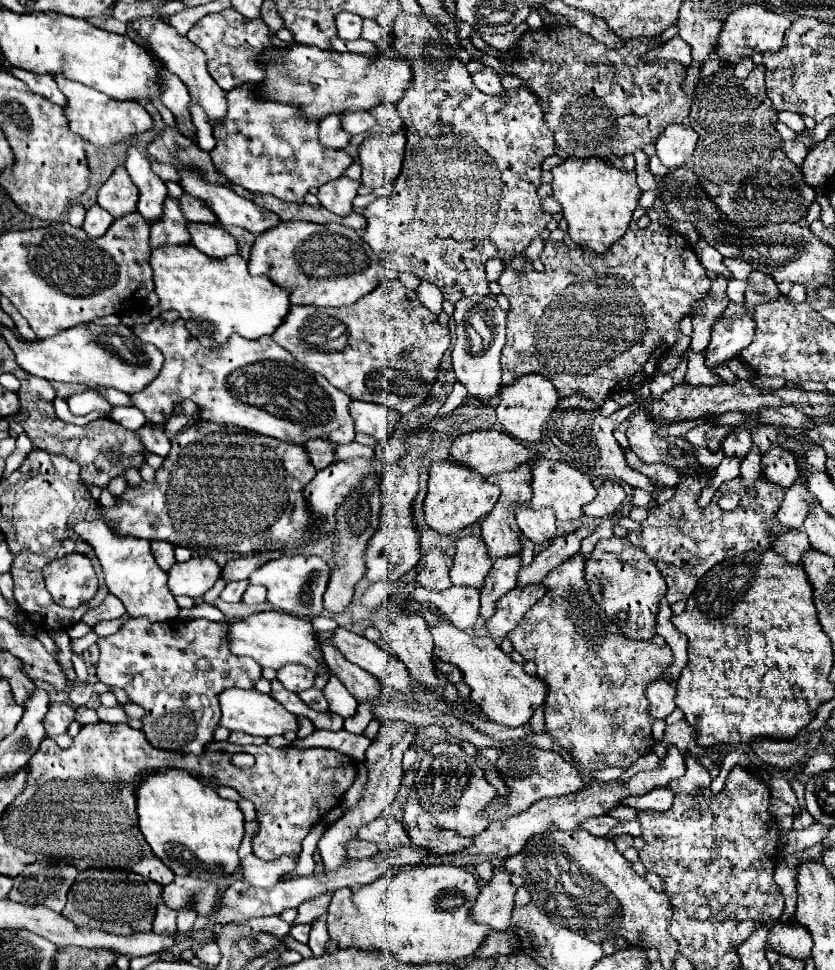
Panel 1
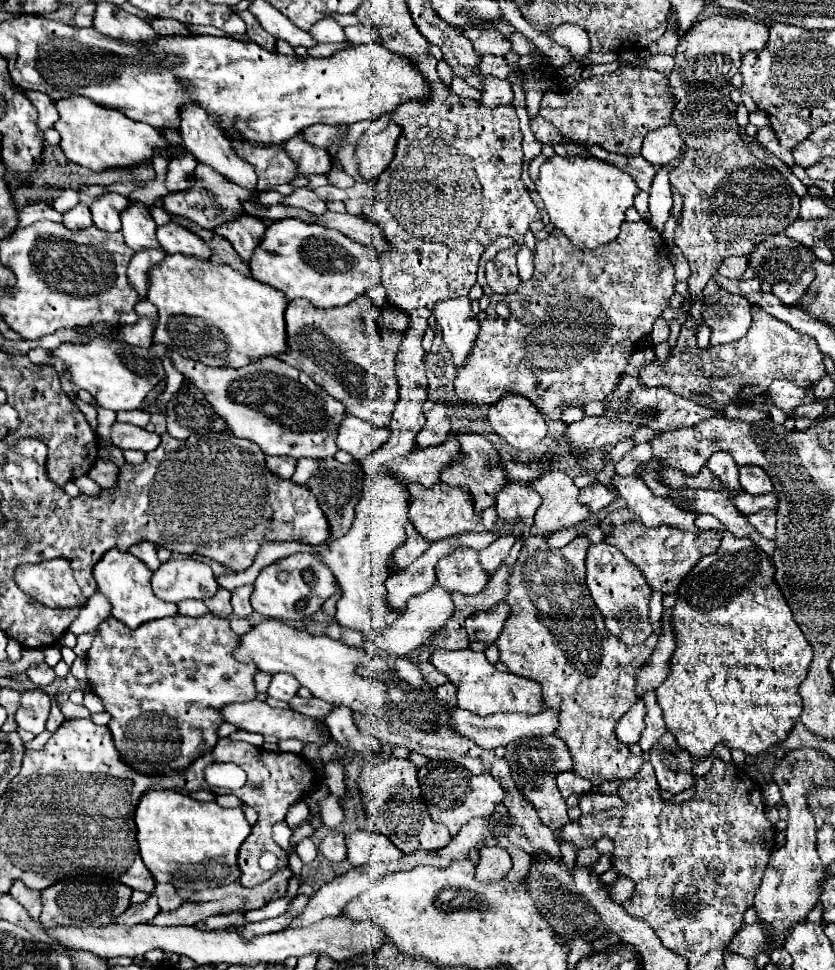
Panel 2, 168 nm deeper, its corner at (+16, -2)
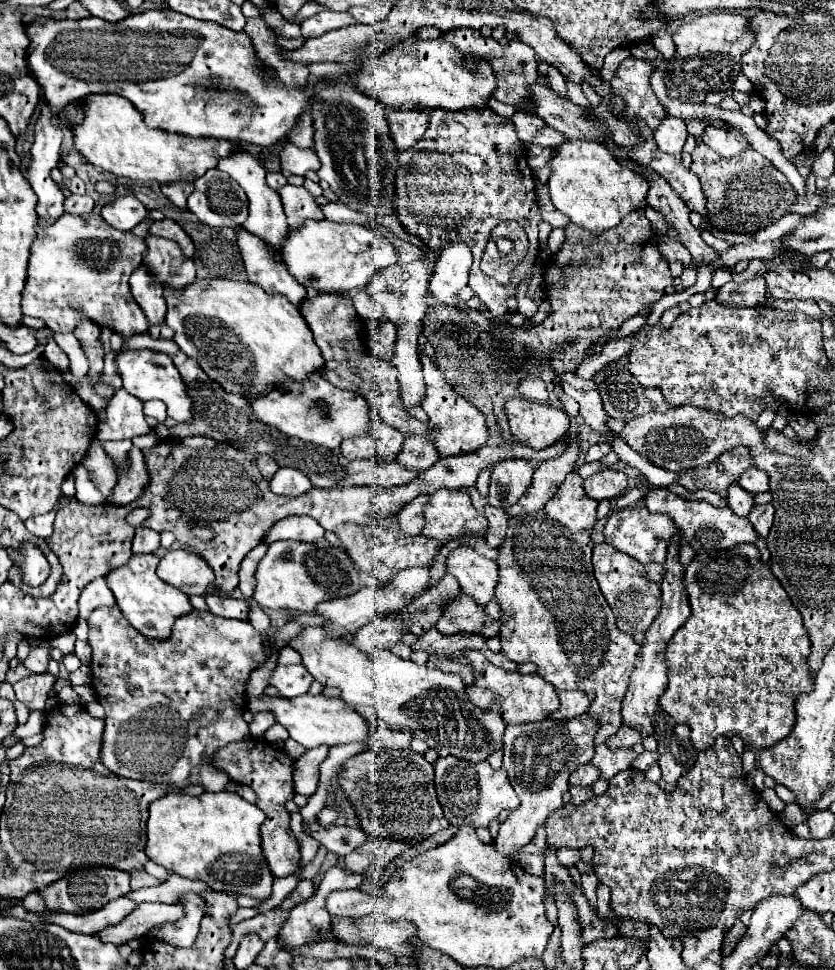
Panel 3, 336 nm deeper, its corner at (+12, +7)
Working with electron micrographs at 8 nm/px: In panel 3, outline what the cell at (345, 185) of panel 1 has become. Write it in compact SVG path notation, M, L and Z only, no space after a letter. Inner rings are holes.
M284 185L280 191L284 213L288 217L290 229L300 229L306 219L324 219L320 205L314 201L314 197L304 189L304 187L294 187L294 185Z

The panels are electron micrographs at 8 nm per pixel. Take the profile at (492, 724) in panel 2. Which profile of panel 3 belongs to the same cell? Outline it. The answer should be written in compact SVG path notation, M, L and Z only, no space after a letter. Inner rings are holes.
M562 691L560 695L560 709L552 715L554 719L572 719L582 713L586 713L588 703L592 703L592 693L590 699L584 691Z

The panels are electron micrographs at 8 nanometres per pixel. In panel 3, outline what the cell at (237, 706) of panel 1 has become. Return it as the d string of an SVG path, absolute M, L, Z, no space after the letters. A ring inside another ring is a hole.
M300 695L294 699L284 697L256 697L250 699L248 709L252 713L258 711L272 711L276 721L284 725L294 741L298 741L306 749L314 749L320 745L344 745L352 741L366 741L372 735L370 721L360 715L354 707L348 707L340 697L326 697L326 695Z

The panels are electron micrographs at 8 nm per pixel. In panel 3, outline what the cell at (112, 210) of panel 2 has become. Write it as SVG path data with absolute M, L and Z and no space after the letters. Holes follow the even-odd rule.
M132 195L118 197L112 203L102 207L104 221L120 231L134 229L138 223L142 223L146 219L146 215L148 215L146 207Z

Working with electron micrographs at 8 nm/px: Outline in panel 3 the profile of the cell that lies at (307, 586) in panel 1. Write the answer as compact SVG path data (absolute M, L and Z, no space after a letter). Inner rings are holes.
M326 539L316 543L300 541L276 541L268 547L264 559L256 569L254 601L268 609L290 609L300 613L312 613L320 601L348 597L360 591L360 571L352 563L350 555L340 547L332 547Z

